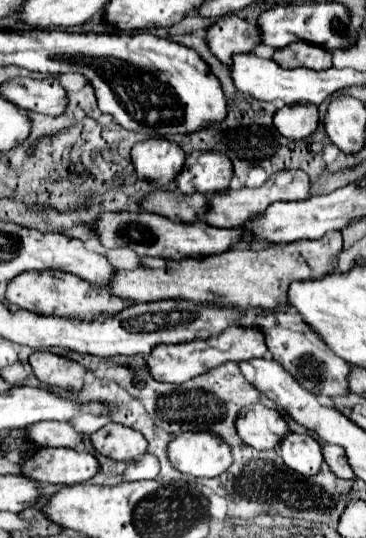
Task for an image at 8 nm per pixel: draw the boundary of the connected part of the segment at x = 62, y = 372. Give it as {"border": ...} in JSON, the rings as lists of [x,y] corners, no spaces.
{"border":[[[48,350],[34,352],[30,366],[36,378],[46,386],[60,386],[64,390],[80,390],[84,386],[86,370],[72,358],[52,354]]]}

